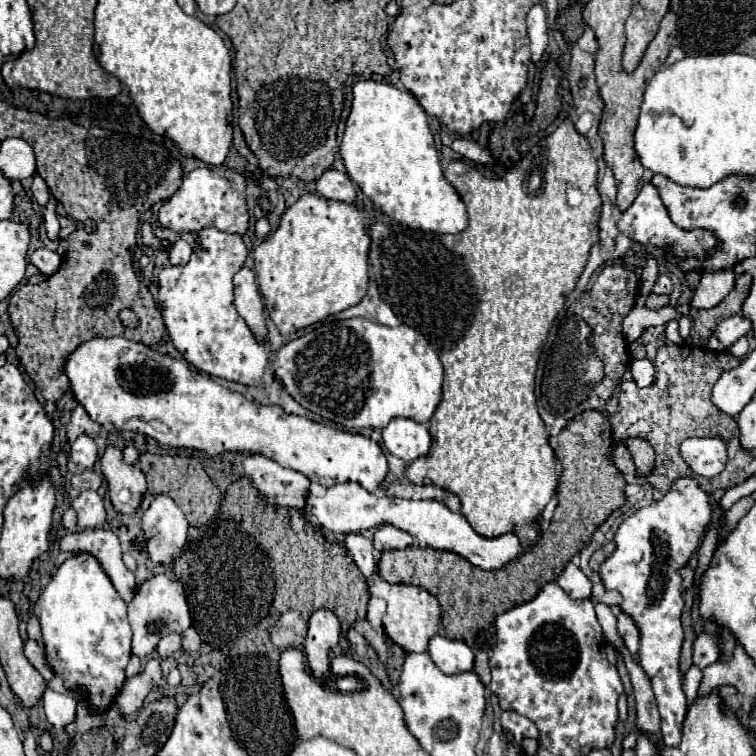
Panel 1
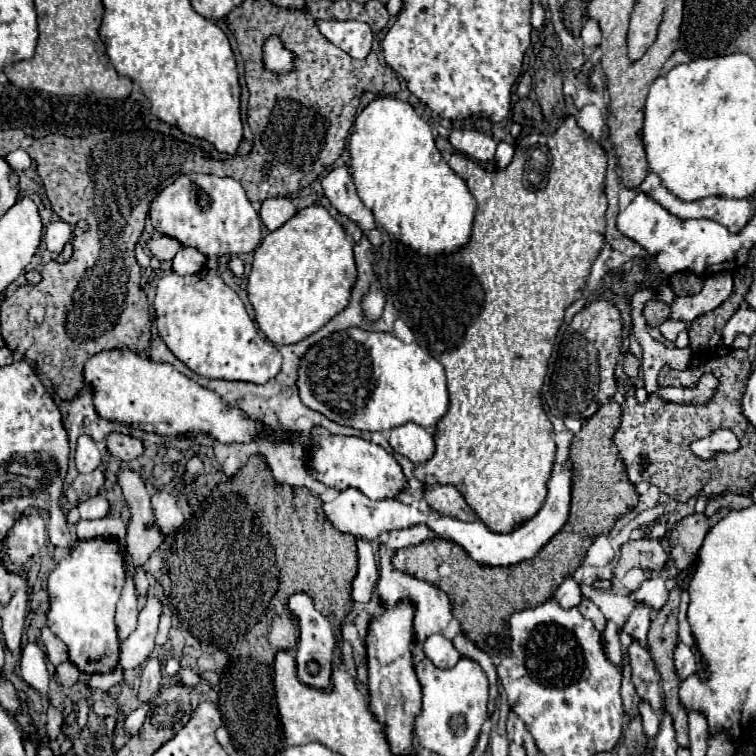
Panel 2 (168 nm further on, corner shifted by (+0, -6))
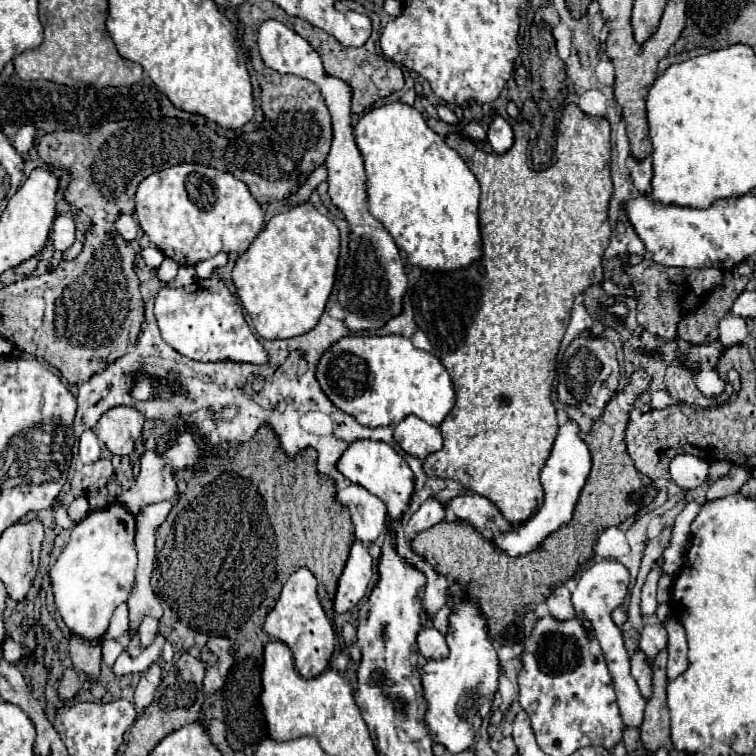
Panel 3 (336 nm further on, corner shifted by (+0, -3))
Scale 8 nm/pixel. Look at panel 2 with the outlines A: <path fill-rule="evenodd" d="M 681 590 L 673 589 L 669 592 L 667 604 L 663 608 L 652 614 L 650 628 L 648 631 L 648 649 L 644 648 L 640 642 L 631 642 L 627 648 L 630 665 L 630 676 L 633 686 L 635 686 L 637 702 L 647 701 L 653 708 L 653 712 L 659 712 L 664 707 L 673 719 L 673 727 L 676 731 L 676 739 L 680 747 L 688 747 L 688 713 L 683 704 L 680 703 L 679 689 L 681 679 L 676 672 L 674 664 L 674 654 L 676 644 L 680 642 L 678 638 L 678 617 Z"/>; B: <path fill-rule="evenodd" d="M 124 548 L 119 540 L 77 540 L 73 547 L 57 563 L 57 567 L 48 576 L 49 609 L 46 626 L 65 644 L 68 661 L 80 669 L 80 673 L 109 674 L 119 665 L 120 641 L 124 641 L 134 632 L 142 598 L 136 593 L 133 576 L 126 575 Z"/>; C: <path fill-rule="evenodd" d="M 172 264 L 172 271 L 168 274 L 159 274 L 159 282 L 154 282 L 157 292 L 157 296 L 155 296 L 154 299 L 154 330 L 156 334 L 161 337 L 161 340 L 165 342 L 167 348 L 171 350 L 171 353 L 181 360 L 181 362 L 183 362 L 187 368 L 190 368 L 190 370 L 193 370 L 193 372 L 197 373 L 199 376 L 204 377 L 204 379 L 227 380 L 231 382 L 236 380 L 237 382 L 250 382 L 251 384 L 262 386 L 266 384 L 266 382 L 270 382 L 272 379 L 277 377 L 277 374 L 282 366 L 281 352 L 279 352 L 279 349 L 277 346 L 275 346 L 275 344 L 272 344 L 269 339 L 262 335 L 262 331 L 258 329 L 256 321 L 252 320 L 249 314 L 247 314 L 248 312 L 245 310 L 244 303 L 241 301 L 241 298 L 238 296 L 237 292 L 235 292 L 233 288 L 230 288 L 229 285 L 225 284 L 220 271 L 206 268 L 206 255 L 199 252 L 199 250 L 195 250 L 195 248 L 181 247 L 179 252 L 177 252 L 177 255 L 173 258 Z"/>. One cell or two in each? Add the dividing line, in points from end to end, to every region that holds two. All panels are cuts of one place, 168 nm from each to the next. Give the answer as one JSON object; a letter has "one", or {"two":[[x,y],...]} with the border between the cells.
{"A":{"two":[[649,649],[655,669],[659,674],[664,706]]},"B":{"two":[[126,575],[123,579],[119,598],[116,601],[114,614],[117,635],[120,640]]},"C":{"two":[[206,268],[193,274],[179,274],[172,271]]}}

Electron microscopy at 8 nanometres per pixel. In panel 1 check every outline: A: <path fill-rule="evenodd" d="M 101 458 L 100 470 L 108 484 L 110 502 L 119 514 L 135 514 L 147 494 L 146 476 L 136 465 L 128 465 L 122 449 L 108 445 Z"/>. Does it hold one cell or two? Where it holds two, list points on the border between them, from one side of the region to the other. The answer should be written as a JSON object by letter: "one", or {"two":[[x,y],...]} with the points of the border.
{"A":"one"}

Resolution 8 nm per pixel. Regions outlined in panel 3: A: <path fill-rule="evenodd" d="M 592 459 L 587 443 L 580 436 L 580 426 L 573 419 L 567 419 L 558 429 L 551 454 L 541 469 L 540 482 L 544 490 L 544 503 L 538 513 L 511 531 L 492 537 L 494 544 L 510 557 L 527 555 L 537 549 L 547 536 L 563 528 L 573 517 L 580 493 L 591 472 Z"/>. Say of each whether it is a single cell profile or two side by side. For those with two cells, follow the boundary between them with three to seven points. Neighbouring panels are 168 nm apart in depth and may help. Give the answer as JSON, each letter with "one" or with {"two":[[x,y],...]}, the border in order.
{"A":"one"}

